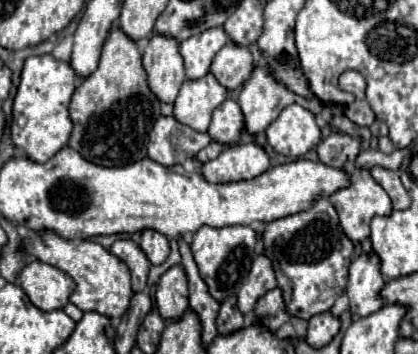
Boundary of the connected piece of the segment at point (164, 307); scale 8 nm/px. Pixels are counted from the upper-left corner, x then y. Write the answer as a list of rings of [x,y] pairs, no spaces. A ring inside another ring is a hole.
[[[180,265],[170,267],[158,283],[156,307],[164,321],[178,321],[188,309],[188,281]]]

